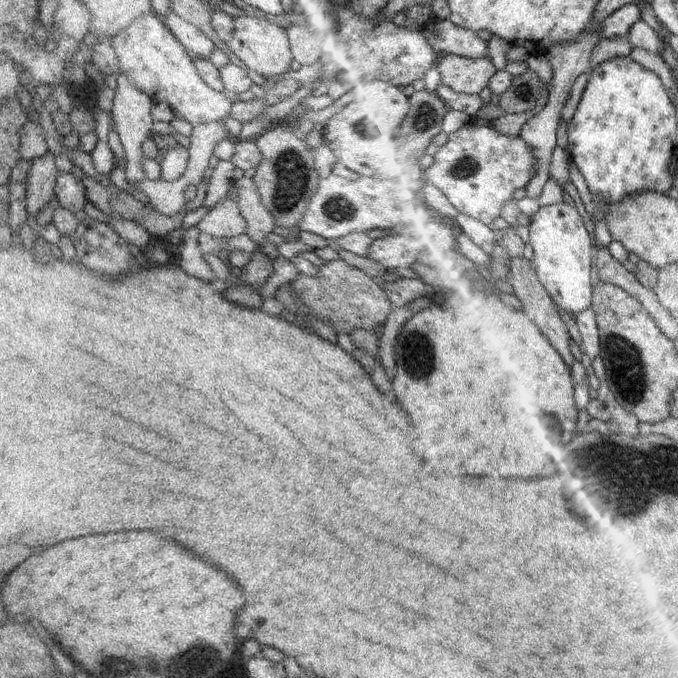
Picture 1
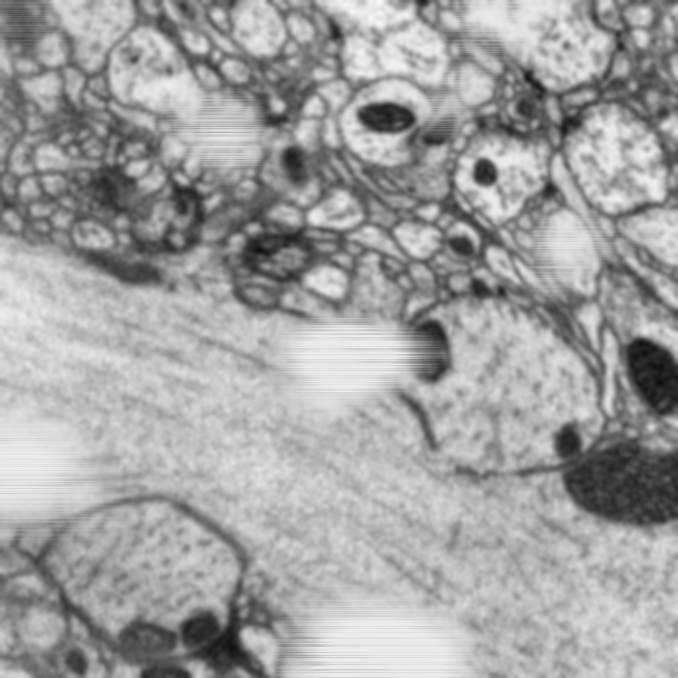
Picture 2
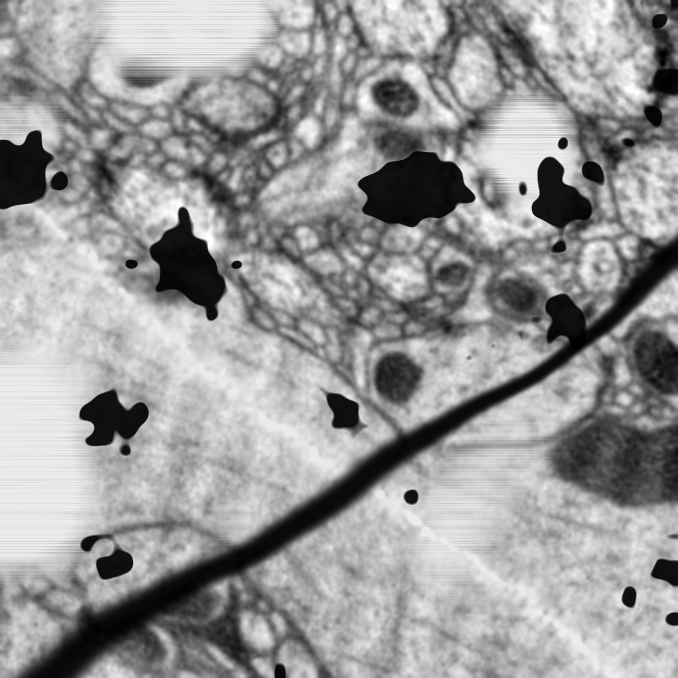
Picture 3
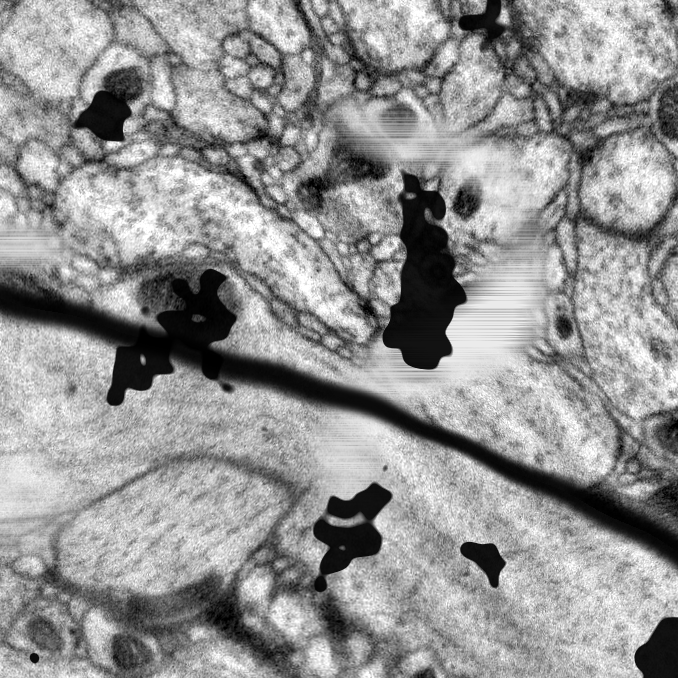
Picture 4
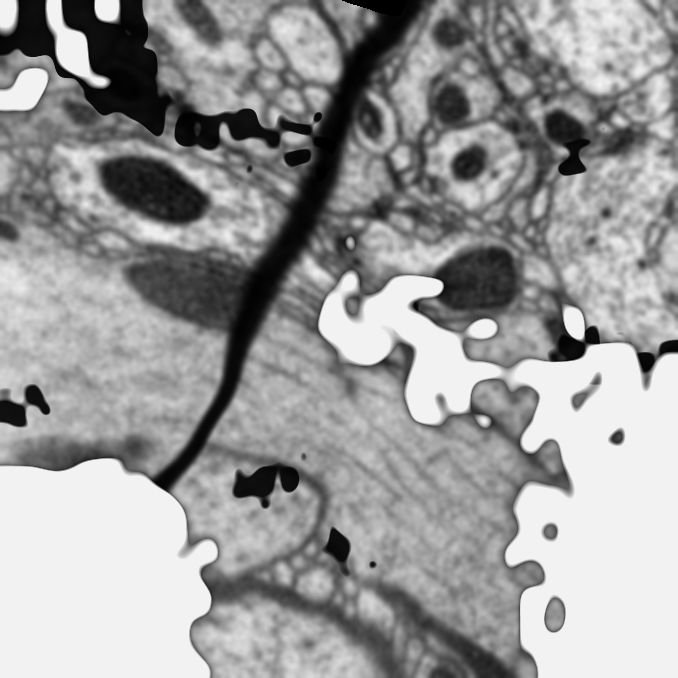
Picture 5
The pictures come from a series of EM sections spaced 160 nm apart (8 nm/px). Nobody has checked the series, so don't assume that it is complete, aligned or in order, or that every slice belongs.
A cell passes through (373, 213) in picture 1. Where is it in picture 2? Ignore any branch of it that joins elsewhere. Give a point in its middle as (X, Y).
(340, 214)

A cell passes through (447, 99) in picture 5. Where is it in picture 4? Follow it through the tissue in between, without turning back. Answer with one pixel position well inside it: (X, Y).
(508, 112)

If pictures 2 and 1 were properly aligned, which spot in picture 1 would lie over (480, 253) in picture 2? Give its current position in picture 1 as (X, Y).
(456, 247)

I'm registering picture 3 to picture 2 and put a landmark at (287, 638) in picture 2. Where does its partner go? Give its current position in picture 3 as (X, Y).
(282, 649)

